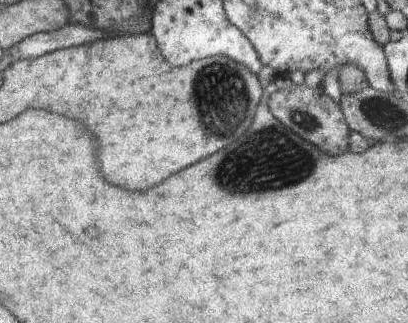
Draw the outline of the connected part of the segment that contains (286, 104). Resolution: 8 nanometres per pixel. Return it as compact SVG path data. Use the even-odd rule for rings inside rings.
M295 84L292 89L276 90L272 95L266 95L266 97L266 107L270 115L310 145L320 147L320 151L328 151L332 155L338 151L344 153L347 150L349 129L339 105L330 96L324 94L320 85L310 89L304 84Z

